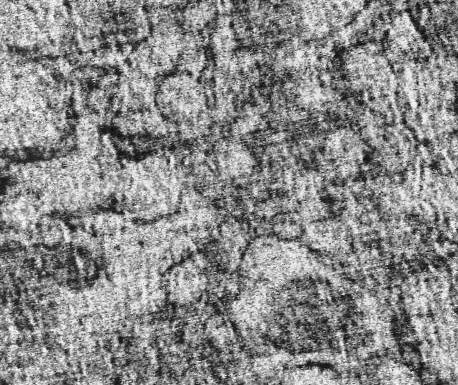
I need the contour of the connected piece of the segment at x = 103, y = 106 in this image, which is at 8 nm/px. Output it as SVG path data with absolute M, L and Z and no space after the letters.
M92 86L86 94L86 102L94 112L106 112L108 104L110 104L110 88L100 88L100 86Z

